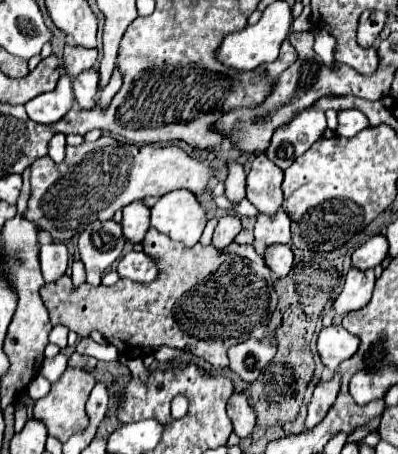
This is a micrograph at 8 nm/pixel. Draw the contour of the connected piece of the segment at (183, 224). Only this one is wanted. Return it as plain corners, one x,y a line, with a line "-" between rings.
188,190
168,192
152,208
152,226
186,248
200,240
206,222
206,210

